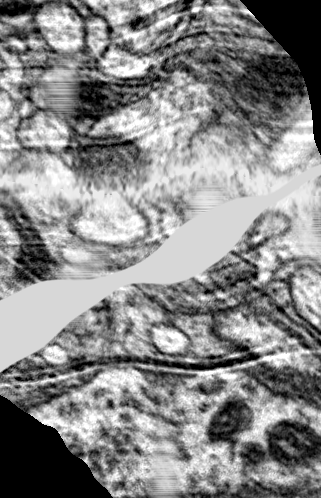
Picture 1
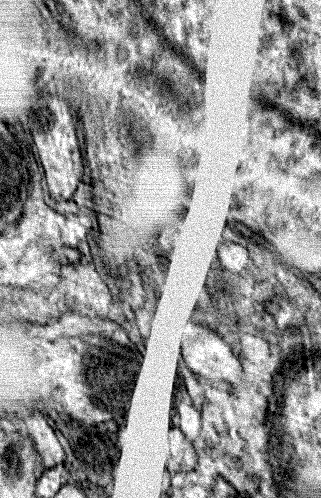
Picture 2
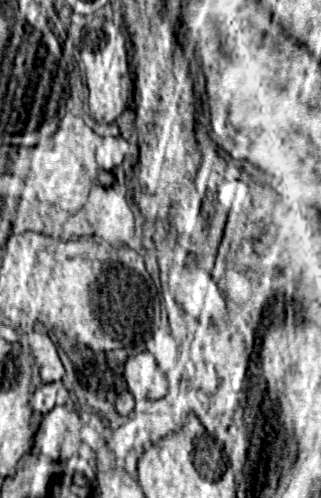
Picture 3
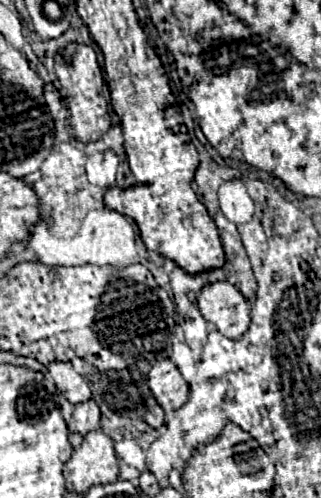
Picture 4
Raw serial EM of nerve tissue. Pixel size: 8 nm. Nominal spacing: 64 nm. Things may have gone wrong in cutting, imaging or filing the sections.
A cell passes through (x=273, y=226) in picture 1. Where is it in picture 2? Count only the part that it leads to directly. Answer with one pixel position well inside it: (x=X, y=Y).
(x=71, y=257)

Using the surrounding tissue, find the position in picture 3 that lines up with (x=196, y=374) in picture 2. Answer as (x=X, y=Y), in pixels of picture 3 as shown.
(x=180, y=303)

